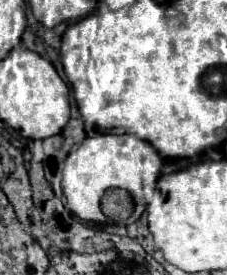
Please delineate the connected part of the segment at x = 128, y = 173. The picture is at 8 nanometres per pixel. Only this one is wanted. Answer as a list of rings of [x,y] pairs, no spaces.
[[[95,135],[87,137],[67,155],[61,187],[75,217],[89,223],[105,223],[107,217],[101,213],[103,193],[109,187],[123,187],[133,197],[135,205],[145,207],[153,197],[161,165],[163,161],[159,153],[135,135]]]

